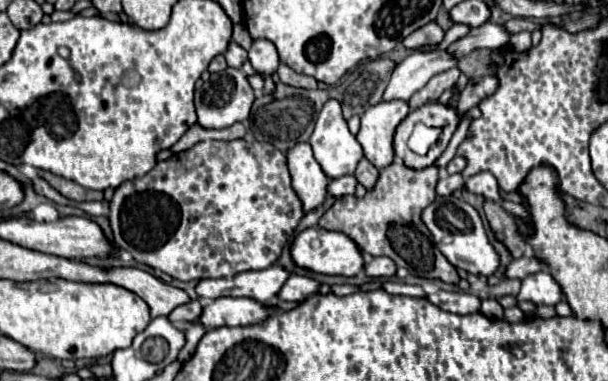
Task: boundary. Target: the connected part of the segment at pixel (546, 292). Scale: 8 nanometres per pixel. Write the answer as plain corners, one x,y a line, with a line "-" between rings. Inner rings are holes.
539,271
523,279
519,301
533,301
535,305
557,305
563,299
563,289
549,271

